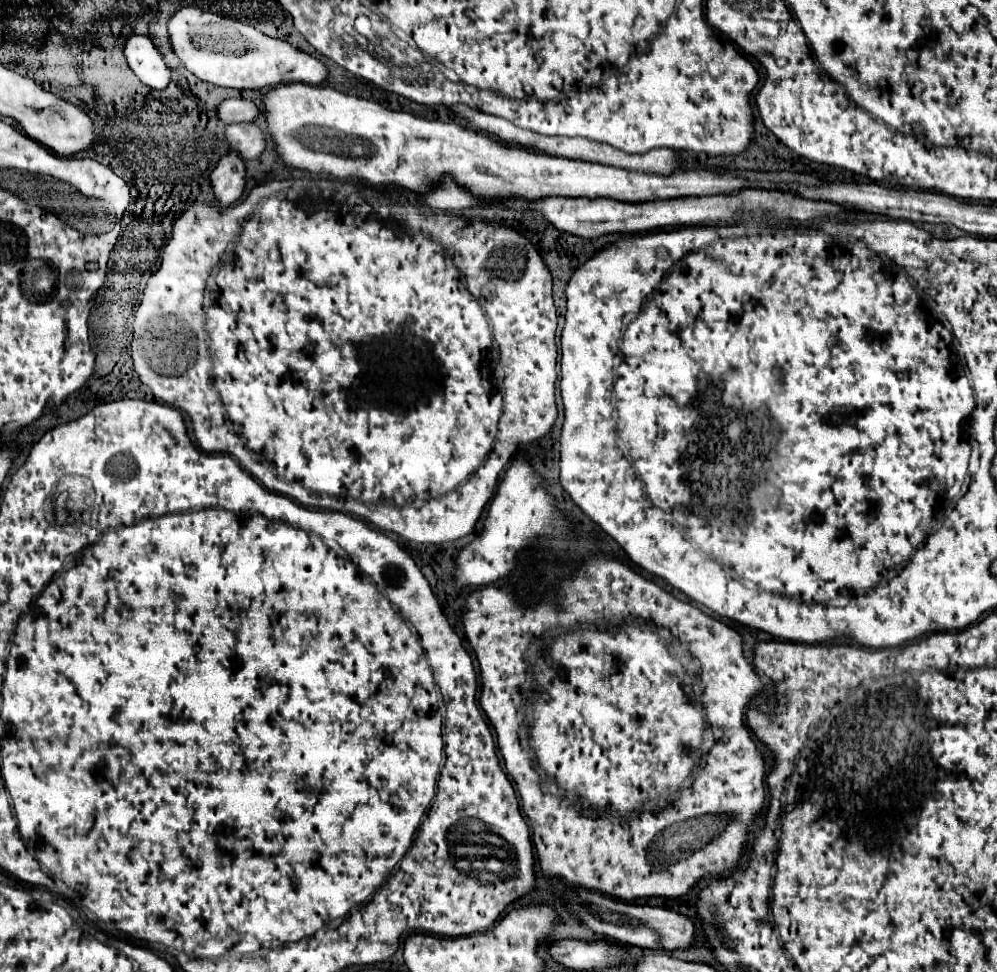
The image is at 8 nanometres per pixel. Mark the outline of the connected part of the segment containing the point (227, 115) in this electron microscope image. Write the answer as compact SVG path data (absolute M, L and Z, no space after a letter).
M225 99L219 105L219 117L225 123L255 121L261 115L263 115L263 109L255 101L249 101L249 99Z

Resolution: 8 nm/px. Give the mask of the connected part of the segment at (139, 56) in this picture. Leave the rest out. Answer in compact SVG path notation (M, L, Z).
M133 35L125 43L125 57L133 73L151 89L165 89L171 81L171 67L151 37Z

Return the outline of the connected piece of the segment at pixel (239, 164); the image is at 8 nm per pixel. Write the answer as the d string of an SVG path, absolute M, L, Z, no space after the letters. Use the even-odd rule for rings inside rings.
M231 151L225 157L221 157L221 161L217 163L217 167L209 177L213 185L213 193L219 199L221 207L235 203L243 195L245 173L247 173L245 161L243 157L237 155L237 151Z

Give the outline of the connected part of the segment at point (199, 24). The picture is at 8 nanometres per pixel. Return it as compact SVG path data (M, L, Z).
M183 7L177 11L169 21L169 35L181 63L197 79L219 87L263 89L281 83L321 85L329 75L327 67L319 59L293 47L291 43L279 37L269 37L247 23L225 19L197 7Z

